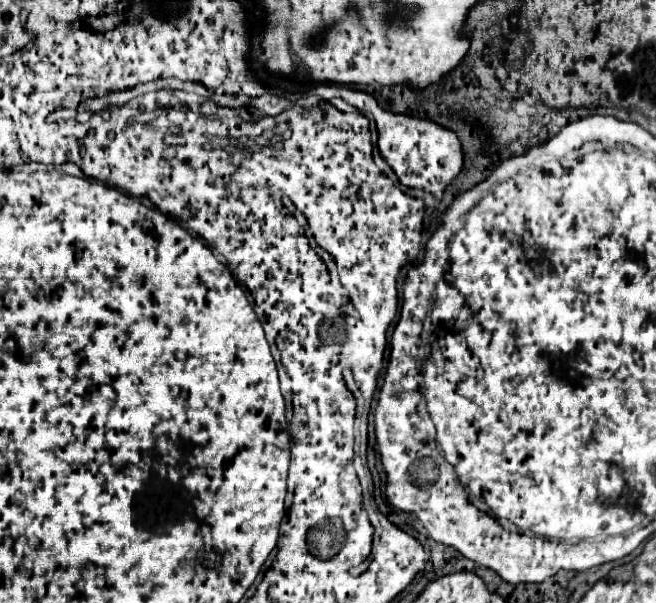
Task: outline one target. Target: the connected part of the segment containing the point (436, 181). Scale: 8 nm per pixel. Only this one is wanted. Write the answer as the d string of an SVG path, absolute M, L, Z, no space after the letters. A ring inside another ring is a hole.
M321 84L319 92L323 100L331 100L335 96L343 98L345 102L353 105L359 111L369 111L375 116L377 132L379 132L379 152L387 160L387 164L395 170L401 184L407 188L421 188L425 192L431 192L435 198L442 198L445 188L457 178L457 174L463 168L463 146L457 134L449 128L443 128L441 124L417 118L417 116L405 116L405 114L393 114L389 110L383 110L375 96L353 90L339 84Z

